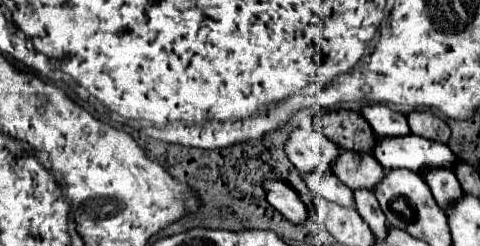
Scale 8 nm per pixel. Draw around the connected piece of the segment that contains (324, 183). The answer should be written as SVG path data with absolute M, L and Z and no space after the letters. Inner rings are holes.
M314 170L314 174L302 174L302 178L312 192L324 196L326 200L336 202L340 206L354 206L352 190L346 184L338 182L338 178L334 174L318 174Z

